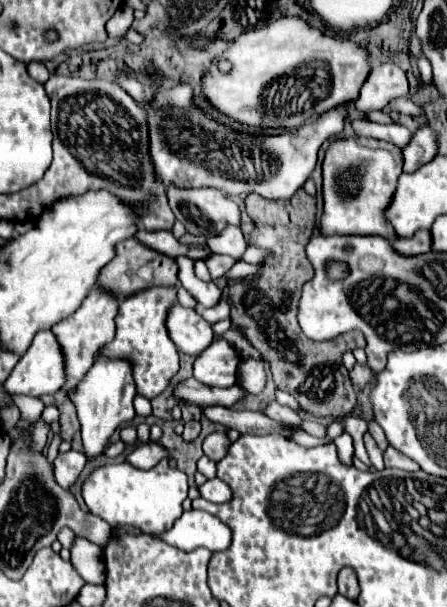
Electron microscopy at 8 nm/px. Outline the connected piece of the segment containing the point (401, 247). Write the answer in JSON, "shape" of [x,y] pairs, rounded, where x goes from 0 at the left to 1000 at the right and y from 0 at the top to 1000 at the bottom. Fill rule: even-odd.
{"shape":[[[960,379],[928,382],[928,389],[915,389],[915,392],[884,392],[879,409],[888,409],[888,415],[897,415],[906,422],[933,422],[933,418],[960,415],[964,412]]]}

